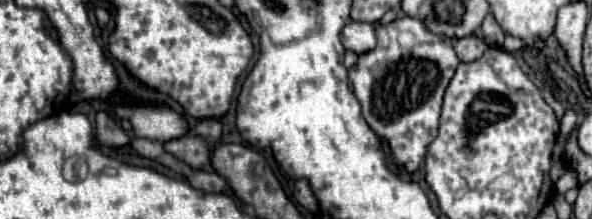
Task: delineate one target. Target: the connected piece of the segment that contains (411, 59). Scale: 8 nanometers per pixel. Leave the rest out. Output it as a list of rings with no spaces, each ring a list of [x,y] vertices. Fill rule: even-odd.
[[[403,16],[397,18],[389,24],[377,24],[377,46],[375,50],[369,50],[367,54],[361,54],[357,64],[349,70],[349,80],[353,86],[353,92],[361,104],[363,110],[363,118],[367,120],[367,124],[371,126],[371,130],[389,142],[391,152],[395,162],[405,168],[407,172],[413,172],[419,168],[429,142],[433,142],[433,138],[437,136],[437,128],[439,128],[439,114],[441,114],[441,104],[443,104],[443,94],[445,88],[449,86],[457,66],[459,66],[459,58],[453,50],[451,38],[447,38],[445,34],[433,34],[427,24],[419,18],[411,18],[411,16]],[[401,34],[409,34],[411,42],[401,42]]]

